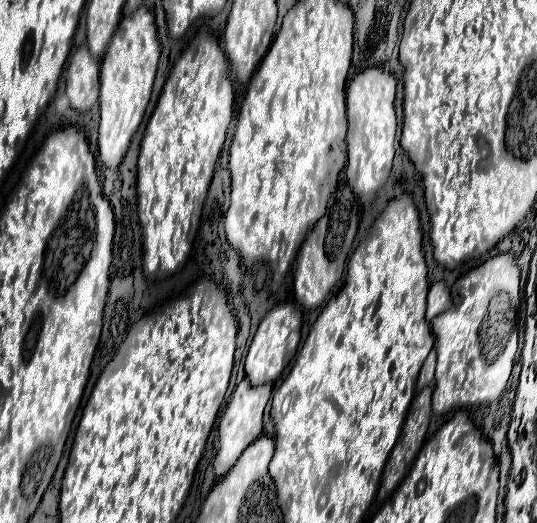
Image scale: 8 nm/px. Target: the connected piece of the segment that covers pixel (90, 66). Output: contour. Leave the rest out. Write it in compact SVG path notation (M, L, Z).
M79 46L69 60L67 72L67 98L79 112L87 112L99 98L99 62L89 54L87 46Z

